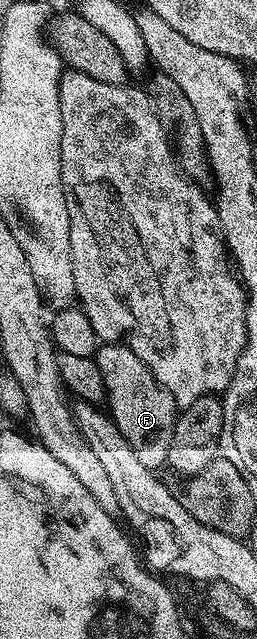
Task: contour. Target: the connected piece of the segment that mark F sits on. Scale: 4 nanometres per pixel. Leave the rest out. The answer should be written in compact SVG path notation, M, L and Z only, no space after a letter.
M127 343L101 344L94 359L104 373L106 409L112 422L118 431L122 431L130 447L134 447L134 455L138 455L138 459L146 463L148 469L159 470L159 465L163 466L168 460L170 439L174 435L178 416L176 401Z

